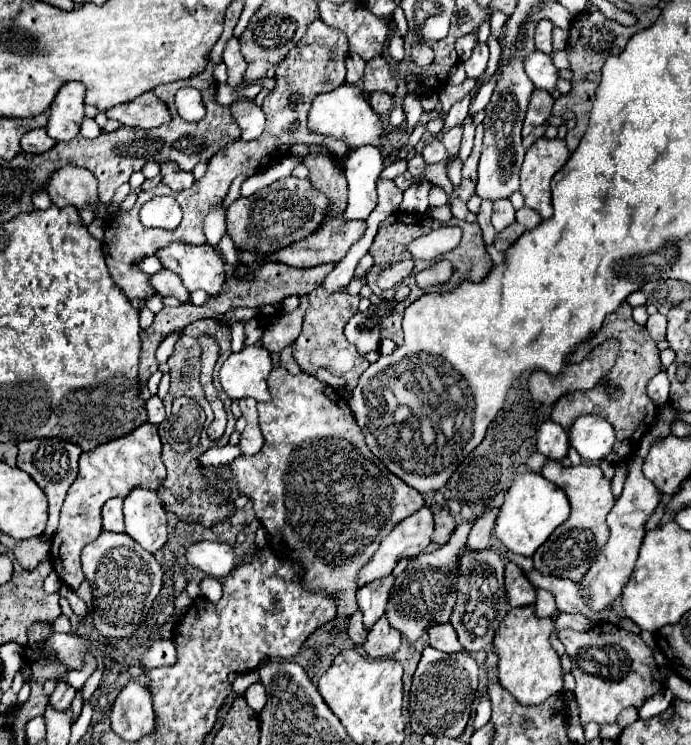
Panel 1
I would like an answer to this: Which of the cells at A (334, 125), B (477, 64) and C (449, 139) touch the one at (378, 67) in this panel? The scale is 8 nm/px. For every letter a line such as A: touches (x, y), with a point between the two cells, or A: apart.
A: touches (363, 91)
B: apart
C: apart

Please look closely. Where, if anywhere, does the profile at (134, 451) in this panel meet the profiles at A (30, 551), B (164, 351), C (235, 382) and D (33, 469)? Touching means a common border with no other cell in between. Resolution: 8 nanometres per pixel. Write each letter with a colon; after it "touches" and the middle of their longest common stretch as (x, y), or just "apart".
A: touches (49, 549)
B: apart
C: apart
D: touches (65, 495)

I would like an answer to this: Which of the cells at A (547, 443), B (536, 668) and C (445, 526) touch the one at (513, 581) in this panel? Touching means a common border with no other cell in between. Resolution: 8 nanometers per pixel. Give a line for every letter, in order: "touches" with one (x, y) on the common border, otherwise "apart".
A: apart
B: touches (522, 605)
C: apart

